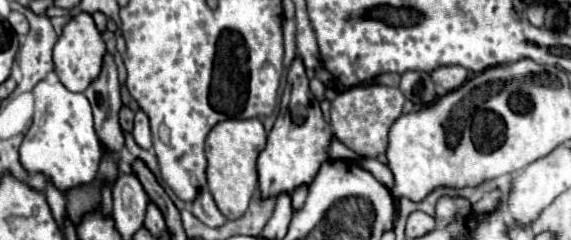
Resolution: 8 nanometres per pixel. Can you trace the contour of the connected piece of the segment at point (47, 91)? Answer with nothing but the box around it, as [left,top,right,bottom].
[20,74,102,192]

